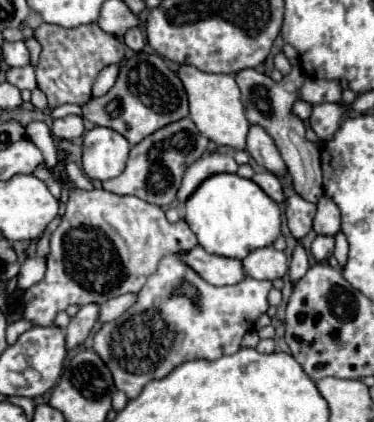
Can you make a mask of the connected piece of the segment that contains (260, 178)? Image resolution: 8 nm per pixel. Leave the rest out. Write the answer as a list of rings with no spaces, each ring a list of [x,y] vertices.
[[[261,171],[261,173],[255,173],[251,177],[253,183],[257,183],[273,201],[281,203],[285,201],[285,195],[283,195],[283,185],[281,185],[281,179],[269,171]]]

